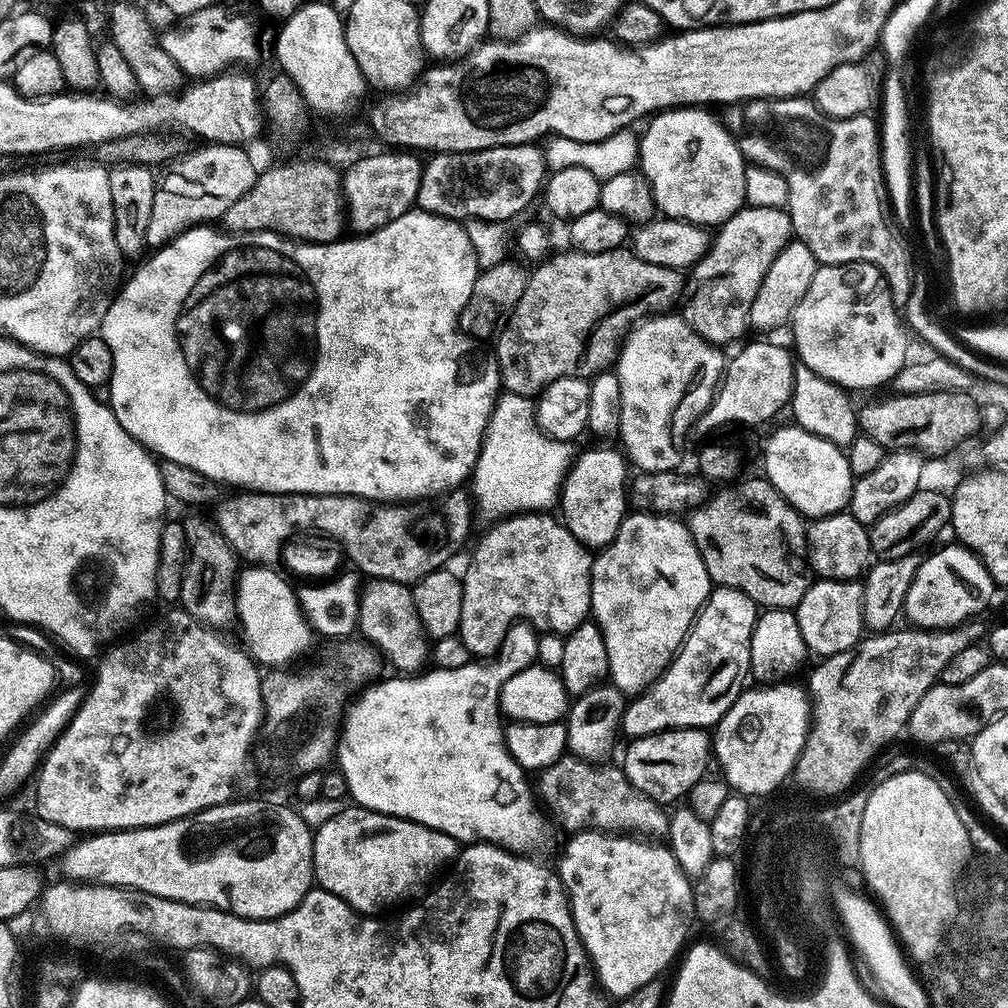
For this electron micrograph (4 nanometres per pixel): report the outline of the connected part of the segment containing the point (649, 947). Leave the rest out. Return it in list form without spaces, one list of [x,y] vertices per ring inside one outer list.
[[[595,830],[578,832],[567,839],[560,852],[558,875],[596,983],[609,997],[633,996],[642,986],[657,979],[672,959],[675,961],[681,955],[688,927],[694,921],[693,881],[678,866],[671,848],[663,843],[649,842],[632,834]]]

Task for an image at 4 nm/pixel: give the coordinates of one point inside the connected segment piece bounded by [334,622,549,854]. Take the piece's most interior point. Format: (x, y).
(430, 749)

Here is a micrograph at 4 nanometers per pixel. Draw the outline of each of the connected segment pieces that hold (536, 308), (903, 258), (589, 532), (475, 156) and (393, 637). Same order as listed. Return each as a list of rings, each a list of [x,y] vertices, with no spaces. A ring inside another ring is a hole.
[[[627,247],[606,250],[606,254],[585,254],[575,250],[560,252],[553,260],[544,258],[531,269],[522,298],[508,313],[495,337],[494,359],[500,367],[500,382],[504,392],[529,398],[539,397],[550,382],[558,378],[582,376],[591,378],[609,371],[620,354],[624,337],[641,320],[667,313],[686,292],[686,276],[681,269],[654,266],[642,262]]]
[[[807,95],[787,96],[777,100],[749,100],[739,106],[729,107],[727,111],[729,112],[723,113],[722,119],[728,125],[732,135],[739,140],[745,161],[762,168],[770,168],[786,178],[786,186],[790,186],[786,211],[792,218],[792,231],[795,239],[801,240],[806,246],[810,246],[810,254],[814,254],[817,265],[853,264],[854,262],[873,264],[875,268],[880,269],[880,275],[883,276],[884,282],[892,294],[893,304],[897,305],[898,301],[904,300],[904,296],[907,296],[908,281],[912,278],[911,274],[914,270],[914,265],[912,265],[912,256],[908,253],[908,248],[904,245],[903,238],[896,233],[896,228],[892,225],[892,212],[888,209],[890,191],[885,180],[884,162],[881,155],[881,129],[878,127],[877,121],[872,121],[873,117],[868,114],[855,116],[854,118],[828,116],[816,105],[815,99],[809,98]]]
[[[619,447],[588,448],[573,459],[560,490],[558,509],[562,523],[584,548],[599,550],[614,542],[614,534],[618,534],[618,526],[622,526],[630,508],[630,496],[626,491],[630,484],[628,472],[629,461]]]
[[[536,142],[473,152],[438,152],[427,157],[416,203],[424,212],[451,220],[508,222],[535,196],[537,199],[545,179],[544,150]]]
[[[369,579],[360,593],[358,632],[387,663],[389,660],[400,671],[397,673],[416,674],[425,667],[424,663],[429,663],[430,638],[424,633],[418,610],[414,610],[412,590],[407,584]]]

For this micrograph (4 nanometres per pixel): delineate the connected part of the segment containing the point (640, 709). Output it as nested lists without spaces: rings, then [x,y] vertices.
[[[713,587],[708,601],[700,607],[700,613],[692,623],[692,629],[676,651],[676,656],[669,662],[668,668],[653,682],[652,687],[631,697],[627,701],[624,716],[620,719],[620,728],[628,738],[637,740],[650,734],[665,732],[671,728],[703,728],[711,729],[734,706],[750,680],[750,638],[754,634],[754,626],[758,615],[758,605],[742,590]]]

